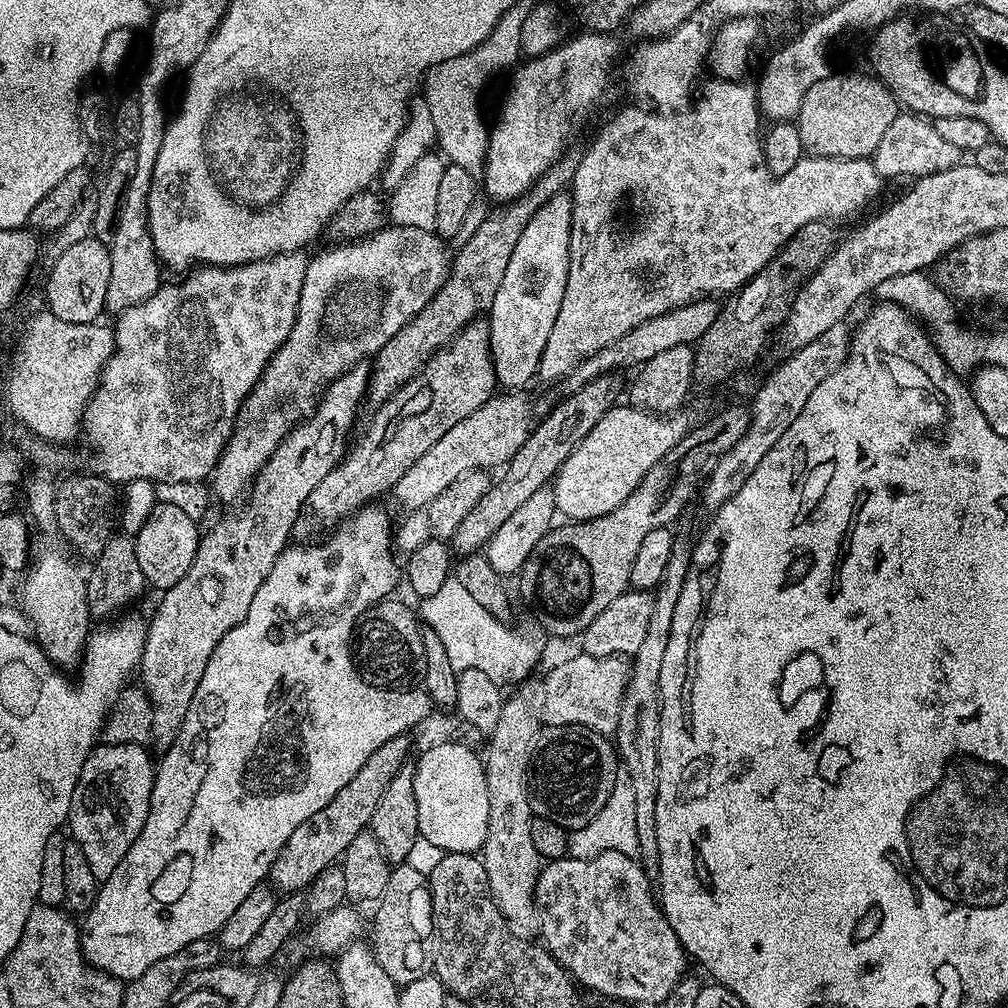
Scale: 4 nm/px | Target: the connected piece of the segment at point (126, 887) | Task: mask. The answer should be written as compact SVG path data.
M365 506L359 512L347 517L335 529L337 532L329 540L322 541L321 544L308 544L305 548L295 548L295 546L285 548L281 552L280 557L274 562L270 574L266 574L266 582L262 582L262 586L258 586L258 594L254 594L254 602L250 602L250 608L246 610L246 616L234 626L234 630L230 630L225 634L222 642L218 642L214 654L210 654L210 662L206 666L206 674L202 674L202 682L198 682L198 690L194 690L194 698L190 702L190 710L186 710L186 718L182 722L182 726L178 730L174 742L159 757L160 764L158 760L158 763L155 765L154 775L152 777L152 793L150 794L150 810L146 814L146 822L138 834L138 838L134 838L134 846L130 846L126 858L122 858L122 862L118 862L118 867L114 870L114 874L110 874L110 878L99 885L94 906L83 917L84 924L82 920L82 927L80 928L80 949L84 951L85 960L93 968L99 968L107 976L114 976L121 982L137 980L142 974L142 970L154 966L154 962L158 962L162 958L166 958L170 954L174 954L178 950L190 946L196 940L206 940L215 937L219 933L220 927L226 922L226 918L230 918L230 914L234 914L234 910L238 910L238 905L247 898L250 890L254 890L258 885L265 883L266 877L271 873L274 858L278 858L278 850L282 850L282 846L286 846L286 838L290 838L290 834L294 834L294 830L298 830L298 826L302 826L302 822L306 822L306 818L318 814L318 810L322 810L322 806L329 804L334 798L334 794L338 794L338 790L342 790L342 786L346 786L350 782L350 778L354 778L354 774L358 774L358 770L362 770L362 766L366 766L366 758L370 758L370 754L374 754L374 750L378 750L378 746L390 742L390 738L398 738L399 736L411 733L410 730L415 724L417 726L423 725L428 717L432 715L434 711L432 699L428 697L427 692L423 690L417 690L417 692L400 692L404 690L393 690L388 686L374 684L371 680L361 675L358 671L357 661L354 659L352 647L354 644L354 633L358 628L358 621L375 604L389 599L395 593L392 591L396 588L396 564L392 561L392 552L394 553L394 528L393 525L388 525L388 516L382 509L372 507L376 506Z

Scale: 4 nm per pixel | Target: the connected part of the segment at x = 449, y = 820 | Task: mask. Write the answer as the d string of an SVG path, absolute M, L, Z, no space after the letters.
M459 742L434 744L425 747L420 761L414 764L412 781L414 782L414 802L418 804L418 826L420 836L432 842L447 854L449 852L479 853L484 846L486 826L490 818L490 798L486 790L484 762L471 747Z

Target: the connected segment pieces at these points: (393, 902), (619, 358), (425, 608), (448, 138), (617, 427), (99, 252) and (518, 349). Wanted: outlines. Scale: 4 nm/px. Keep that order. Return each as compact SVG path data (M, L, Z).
M403 863L393 867L388 874L388 885L378 901L380 909L372 924L370 947L376 960L390 974L397 986L403 986L429 975L434 964L430 953L434 948L434 929L432 927L432 895L428 881L423 874Z
M712 298L692 300L689 304L683 304L681 308L675 308L666 314L658 314L642 322L637 328L630 329L621 340L616 340L610 346L598 350L598 354L586 358L577 368L572 369L567 376L563 377L563 391L570 393L582 390L582 386L586 386L594 378L607 376L620 370L616 368L628 368L631 364L641 366L654 355L661 354L670 347L683 344L695 345L696 341L702 338L702 334L710 330L710 326L720 314L721 305L715 304L714 301L715 299Z
M453 576L421 604L418 608L421 621L442 641L446 658L458 674L466 669L476 669L496 684L507 686L526 679L535 666L537 645L515 631L512 633L505 621L495 620L485 612Z
M522 6L511 8L504 12L500 20L497 20L495 27L490 35L486 38L488 44L488 63L480 62L480 58L476 52L467 52L461 56L455 56L452 59L446 59L428 69L422 78L422 99L427 104L427 110L433 119L436 143L439 153L454 165L461 166L467 172L478 174L483 171L485 155L488 153L488 134L489 127L484 122L480 100L482 98L482 90L486 86L490 72L496 72L500 66L509 58L510 52L508 45L514 50L520 48L521 28L524 25L527 16L527 9Z
M631 406L620 407L609 407L598 426L594 426L594 430L590 430L590 434L582 438L580 445L573 450L570 458L566 458L566 462L551 481L550 487L557 513L561 517L564 515L569 521L593 520L622 506L622 502L626 502L626 498L634 494L642 478L646 478L648 471L690 431L690 424L687 424L680 414L672 414L665 418Z
M89 238L82 242L74 242L74 246L63 249L59 253L60 257L52 264L52 269L48 272L48 304L47 311L53 312L62 322L82 322L90 324L101 319L100 312L105 311L104 302L106 300L106 286L110 280L110 254L109 245L103 240Z
M552 196L526 222L526 230L514 245L506 275L487 313L489 346L496 383L504 390L524 390L540 370L540 355L546 350L550 330L562 310L562 294L566 292L570 230L572 229L572 197Z

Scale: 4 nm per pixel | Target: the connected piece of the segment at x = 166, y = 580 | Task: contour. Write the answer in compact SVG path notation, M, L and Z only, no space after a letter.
M157 502L152 508L150 518L134 534L138 566L142 566L142 574L149 585L159 590L167 590L182 582L190 570L200 545L201 529L197 521L186 514L186 510L178 510L178 506L170 506Z

